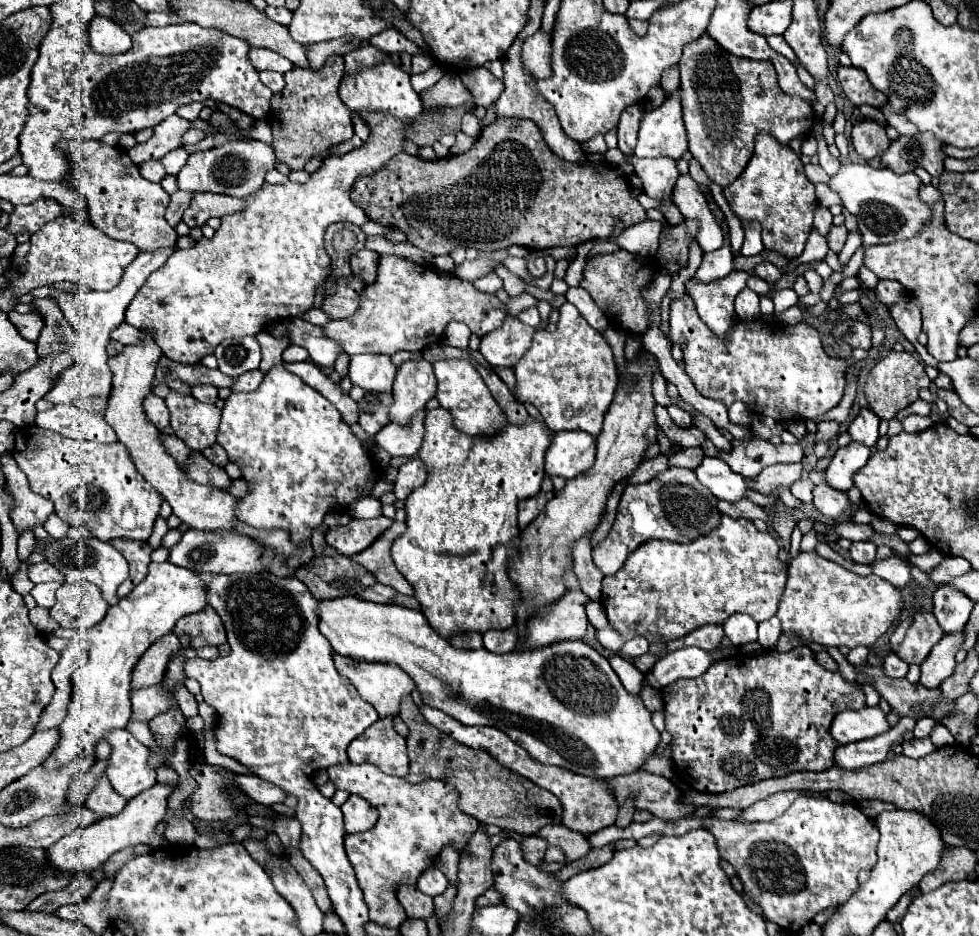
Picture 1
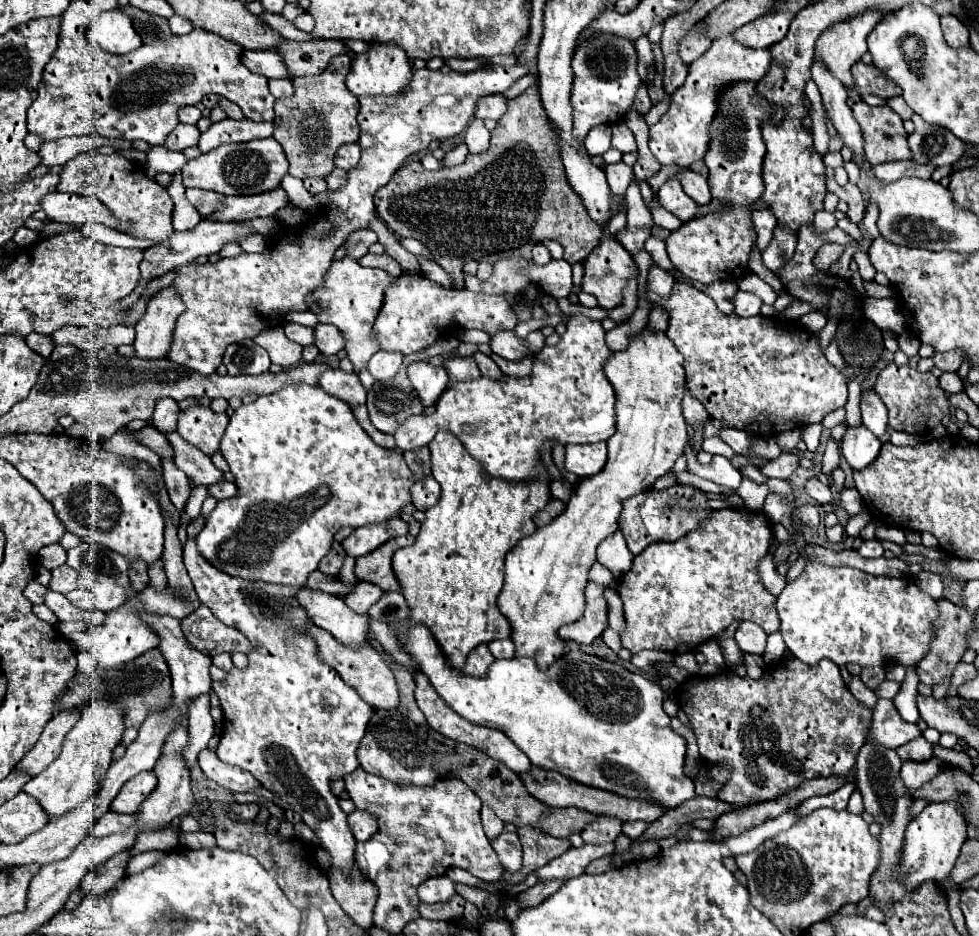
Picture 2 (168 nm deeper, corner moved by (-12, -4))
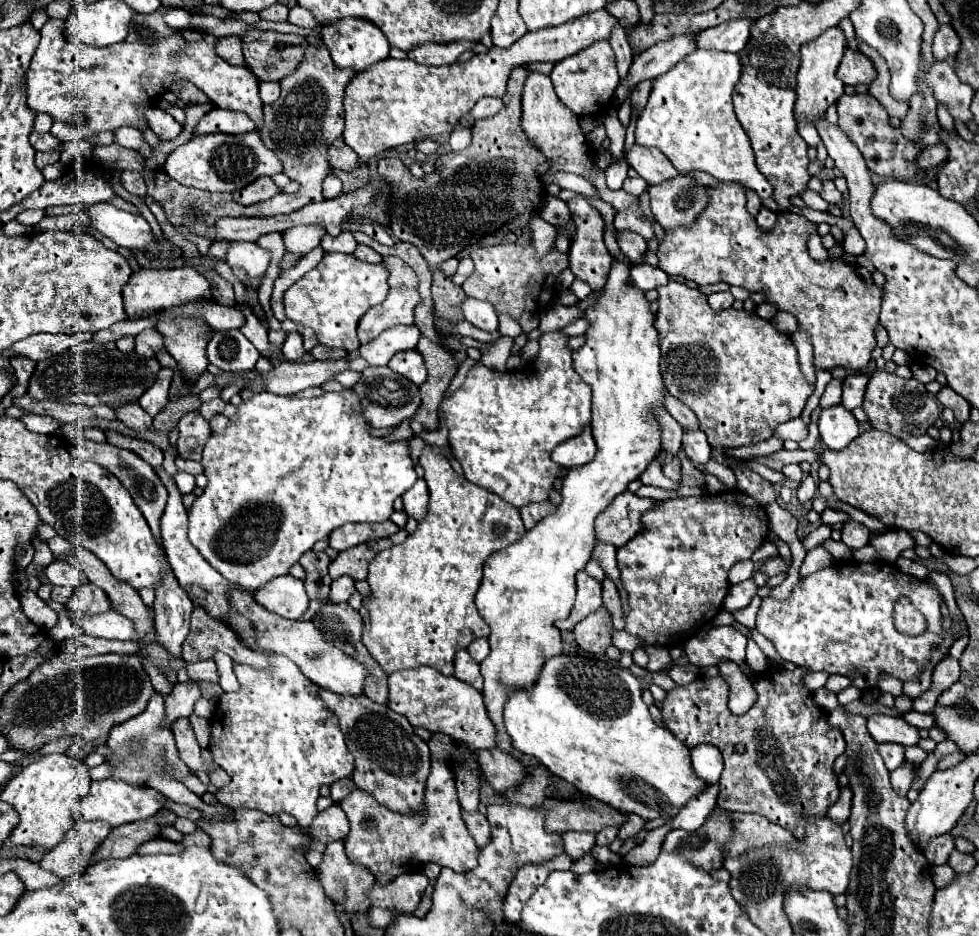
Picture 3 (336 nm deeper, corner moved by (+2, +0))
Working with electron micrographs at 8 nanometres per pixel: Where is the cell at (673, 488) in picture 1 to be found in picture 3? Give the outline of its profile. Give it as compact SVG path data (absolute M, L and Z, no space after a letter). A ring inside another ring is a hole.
M624 491L596 517L596 539L614 547L626 545L644 529L642 515L656 505L656 499L644 499L632 491Z

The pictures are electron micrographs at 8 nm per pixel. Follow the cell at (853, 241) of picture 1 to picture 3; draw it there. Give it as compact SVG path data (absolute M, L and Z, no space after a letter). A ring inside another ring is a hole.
M934 145L934 147L928 147L924 149L918 159L916 159L916 165L920 169L932 169L932 167L938 167L942 161L946 161L948 157L948 147L944 145Z

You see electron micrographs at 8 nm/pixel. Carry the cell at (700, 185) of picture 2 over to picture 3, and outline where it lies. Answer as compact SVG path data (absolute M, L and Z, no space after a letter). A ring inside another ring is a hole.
M634 145L626 151L626 161L636 173L648 181L648 185L656 185L666 179L674 179L680 175L676 167L658 151L658 149L646 149L642 145Z

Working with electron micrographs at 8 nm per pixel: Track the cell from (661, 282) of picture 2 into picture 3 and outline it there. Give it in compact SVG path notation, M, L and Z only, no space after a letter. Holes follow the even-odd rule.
M620 231L620 233L618 233L618 245L620 245L620 251L622 251L634 265L644 263L646 241L644 241L640 235L630 233L630 231Z

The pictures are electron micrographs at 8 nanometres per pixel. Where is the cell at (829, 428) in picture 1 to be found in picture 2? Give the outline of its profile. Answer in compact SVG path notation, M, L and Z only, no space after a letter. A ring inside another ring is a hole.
M832 439L826 445L824 451L824 459L822 459L822 473L824 475L832 475L832 471L838 467L840 463L840 451L838 451L838 443L834 443Z

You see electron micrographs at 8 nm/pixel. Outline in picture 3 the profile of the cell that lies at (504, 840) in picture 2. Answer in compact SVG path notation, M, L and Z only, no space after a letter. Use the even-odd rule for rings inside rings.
M462 811L462 815L464 815L466 827L468 827L470 835L474 837L476 845L480 849L486 847L486 843L490 841L490 823L486 821L486 817L482 813L466 813L466 811Z

